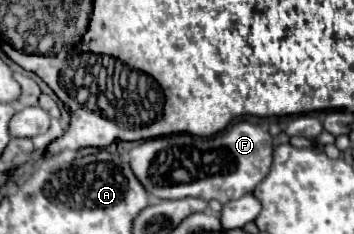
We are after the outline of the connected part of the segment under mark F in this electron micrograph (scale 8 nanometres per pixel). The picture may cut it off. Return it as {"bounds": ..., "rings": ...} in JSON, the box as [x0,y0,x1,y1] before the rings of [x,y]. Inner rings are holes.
{"bounds":[130,121,272,203],"rings":[[[248,121],[234,123],[230,129],[214,137],[192,137],[188,133],[158,137],[140,143],[130,151],[130,167],[150,197],[186,199],[200,197],[204,201],[218,199],[228,203],[248,195],[270,171],[272,137],[258,125]]]}

